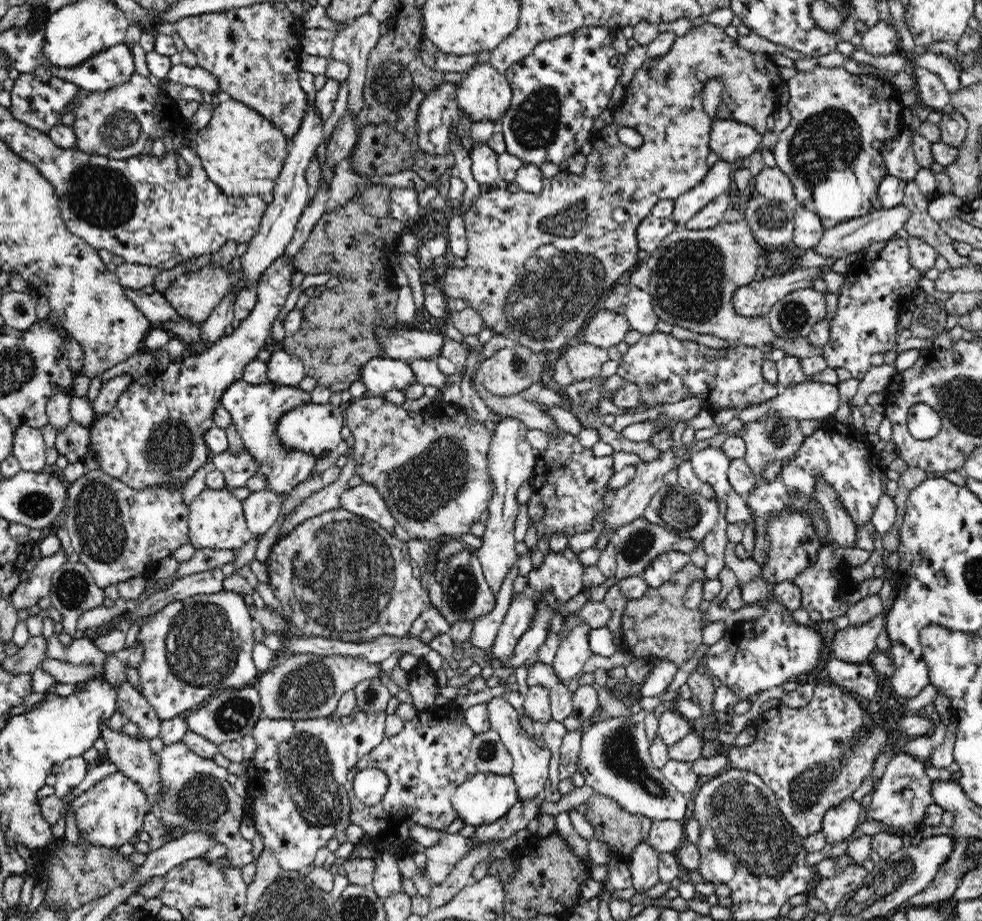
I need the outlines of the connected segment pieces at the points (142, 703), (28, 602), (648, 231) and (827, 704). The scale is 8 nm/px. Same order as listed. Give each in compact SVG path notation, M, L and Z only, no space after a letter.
M128 681L117 687L117 710L124 712L129 720L138 724L141 736L148 739L158 736L161 731L162 719L156 714L154 707L146 697Z
M62 548L56 554L52 554L52 556L41 558L30 573L30 577L25 582L19 583L19 586L11 595L12 602L17 610L34 606L40 598L49 596L52 575L66 561L68 561L68 555Z
M650 214L636 226L636 245L638 250L654 252L660 242L676 229L671 218L658 218Z
M836 684L815 685L813 697L802 708L778 706L758 717L752 744L724 750L728 767L757 774L776 794L784 818L806 839L822 831L828 810L851 798L872 774L877 756L886 744L887 727L868 712L866 704Z

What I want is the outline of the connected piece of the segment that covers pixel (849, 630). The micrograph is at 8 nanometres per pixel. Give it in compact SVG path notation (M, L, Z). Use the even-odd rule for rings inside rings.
M882 610L878 616L874 616L872 620L864 622L864 624L849 624L844 629L838 629L833 636L831 647L833 655L846 662L869 662L874 653L878 651L876 638L878 638L878 634L884 629L885 616L886 614Z

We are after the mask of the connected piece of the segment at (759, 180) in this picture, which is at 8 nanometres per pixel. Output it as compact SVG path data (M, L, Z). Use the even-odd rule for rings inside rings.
M764 165L762 170L754 176L754 180L756 180L754 190L758 194L780 202L794 200L794 189L792 189L790 178L778 167Z

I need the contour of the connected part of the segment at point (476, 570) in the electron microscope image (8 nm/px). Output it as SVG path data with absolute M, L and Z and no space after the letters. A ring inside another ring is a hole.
M466 544L462 550L448 557L444 568L446 570L444 570L445 573L440 582L444 596L441 614L443 614L450 625L458 622L458 620L475 621L478 616L484 616L484 614L488 614L494 608L496 603L495 595L484 578L476 549Z

